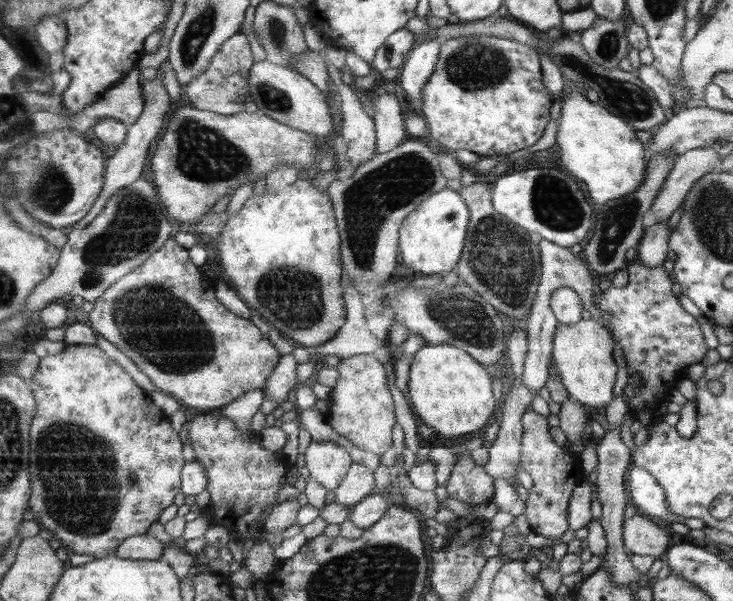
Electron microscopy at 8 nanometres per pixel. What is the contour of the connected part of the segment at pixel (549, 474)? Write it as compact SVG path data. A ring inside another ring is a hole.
M530 408L523 412L521 421L521 465L534 482L534 486L529 490L530 495L525 503L524 513L532 532L547 536L548 539L560 539L569 529L567 508L573 488L587 476L580 470L579 455L563 450L554 443L546 418Z

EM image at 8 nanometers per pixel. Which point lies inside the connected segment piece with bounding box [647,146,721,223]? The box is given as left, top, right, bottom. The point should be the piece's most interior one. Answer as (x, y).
(687, 168)

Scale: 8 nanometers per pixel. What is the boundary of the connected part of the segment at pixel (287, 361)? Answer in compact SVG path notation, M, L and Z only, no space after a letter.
M292 354L281 356L274 367L274 372L269 374L269 379L262 388L265 396L278 404L292 397L294 389L300 385L296 379L298 365L298 360Z

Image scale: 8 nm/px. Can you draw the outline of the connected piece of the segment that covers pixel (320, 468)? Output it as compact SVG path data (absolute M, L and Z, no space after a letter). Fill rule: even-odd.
M310 441L304 458L311 477L329 491L338 488L352 464L346 449L332 441Z

